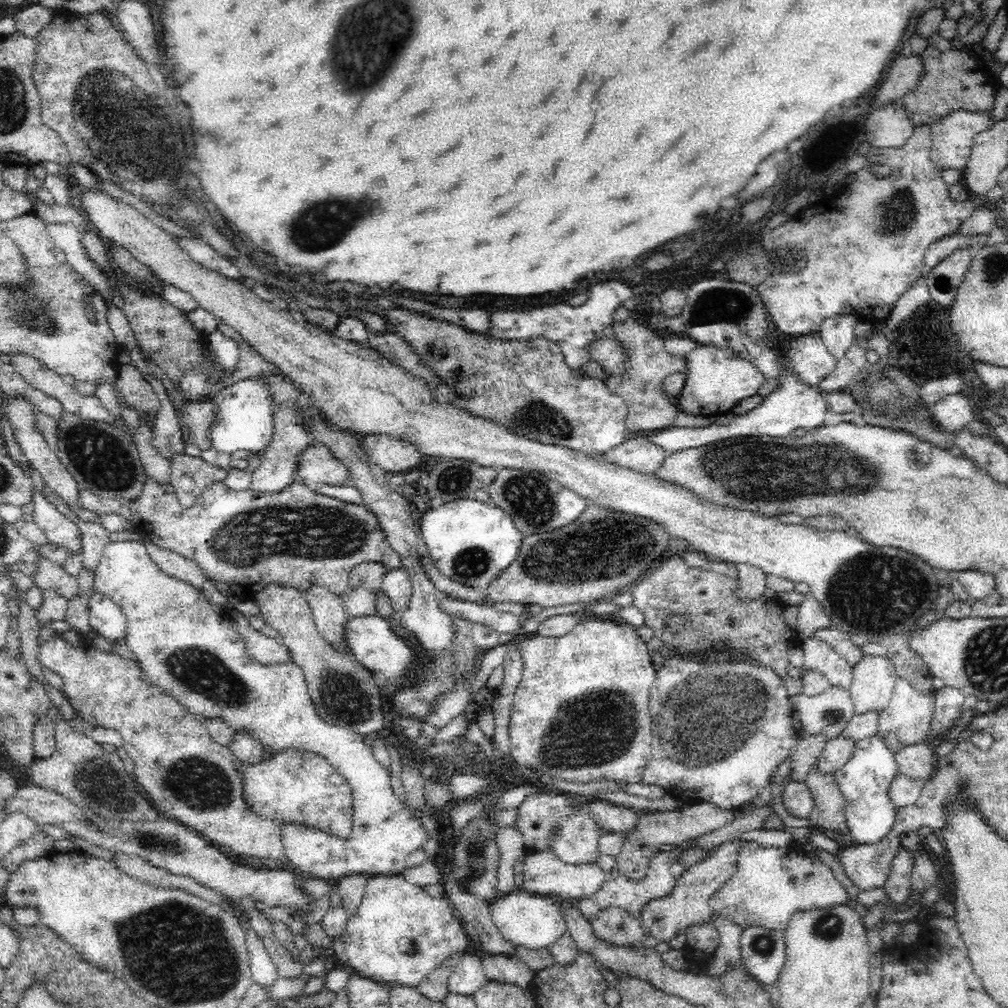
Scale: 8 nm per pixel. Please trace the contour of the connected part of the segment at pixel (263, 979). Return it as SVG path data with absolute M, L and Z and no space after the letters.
M246 926L246 942L248 942L248 956L250 956L250 970L252 970L252 982L260 988L272 988L274 982L280 980L280 972L276 970L276 964L266 950L266 946L260 942L258 934L252 930L252 926Z

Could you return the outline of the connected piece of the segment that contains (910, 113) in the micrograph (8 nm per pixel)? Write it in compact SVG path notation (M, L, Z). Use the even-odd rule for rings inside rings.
M926 48L922 52L922 60L924 72L918 88L902 98L906 116L910 122L914 122L914 126L932 126L936 120L942 120L956 110L968 110L974 114L986 114L994 110L994 100L1002 88L1002 82L990 74L982 56L970 54L966 50L938 52L934 48Z

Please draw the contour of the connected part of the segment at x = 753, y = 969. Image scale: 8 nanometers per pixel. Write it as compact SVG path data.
M760 926L744 928L740 934L740 964L760 986L776 984L786 966L786 934Z

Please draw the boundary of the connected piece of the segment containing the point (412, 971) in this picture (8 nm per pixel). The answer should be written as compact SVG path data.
M402 874L368 876L368 890L354 916L348 918L346 936L342 940L328 940L322 922L304 920L304 926L306 930L302 936L306 942L318 952L324 950L330 954L336 966L378 984L408 986L414 990L436 972L446 958L466 950L470 944L470 936L450 900L446 896L428 896L422 886L410 884Z

